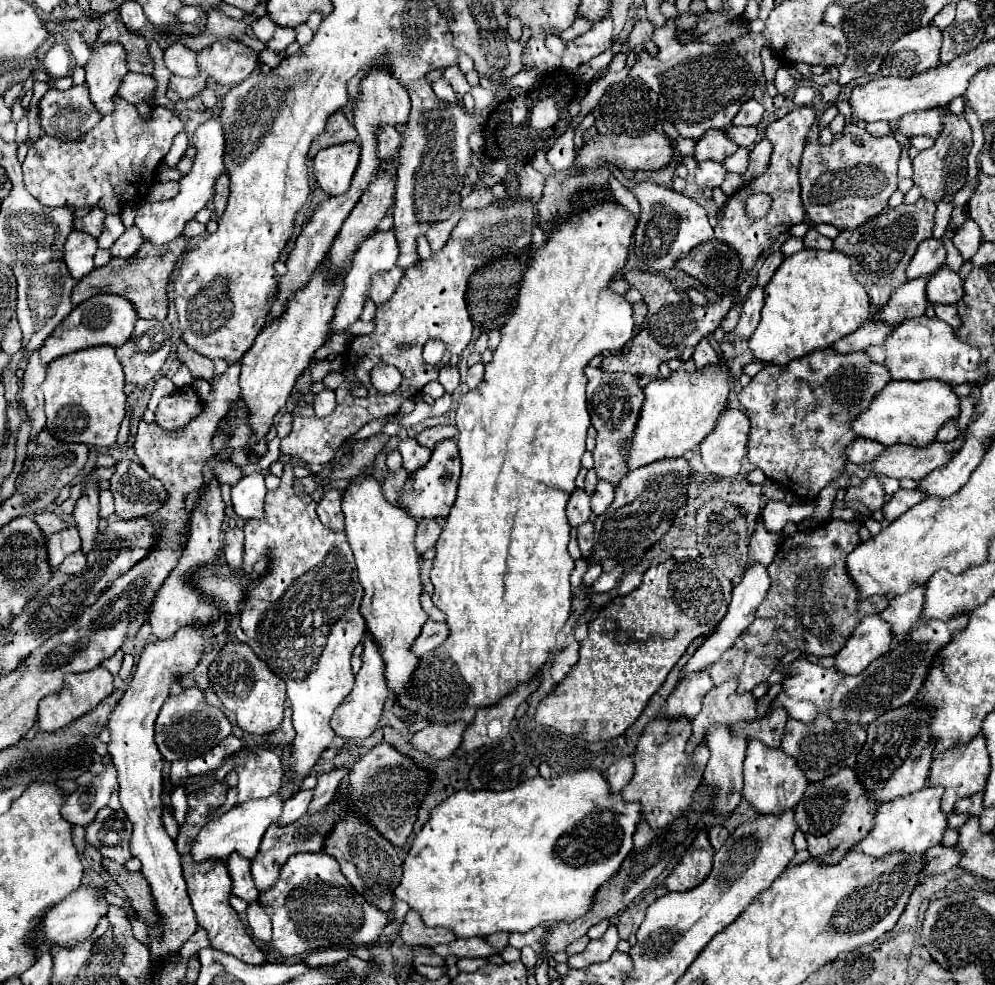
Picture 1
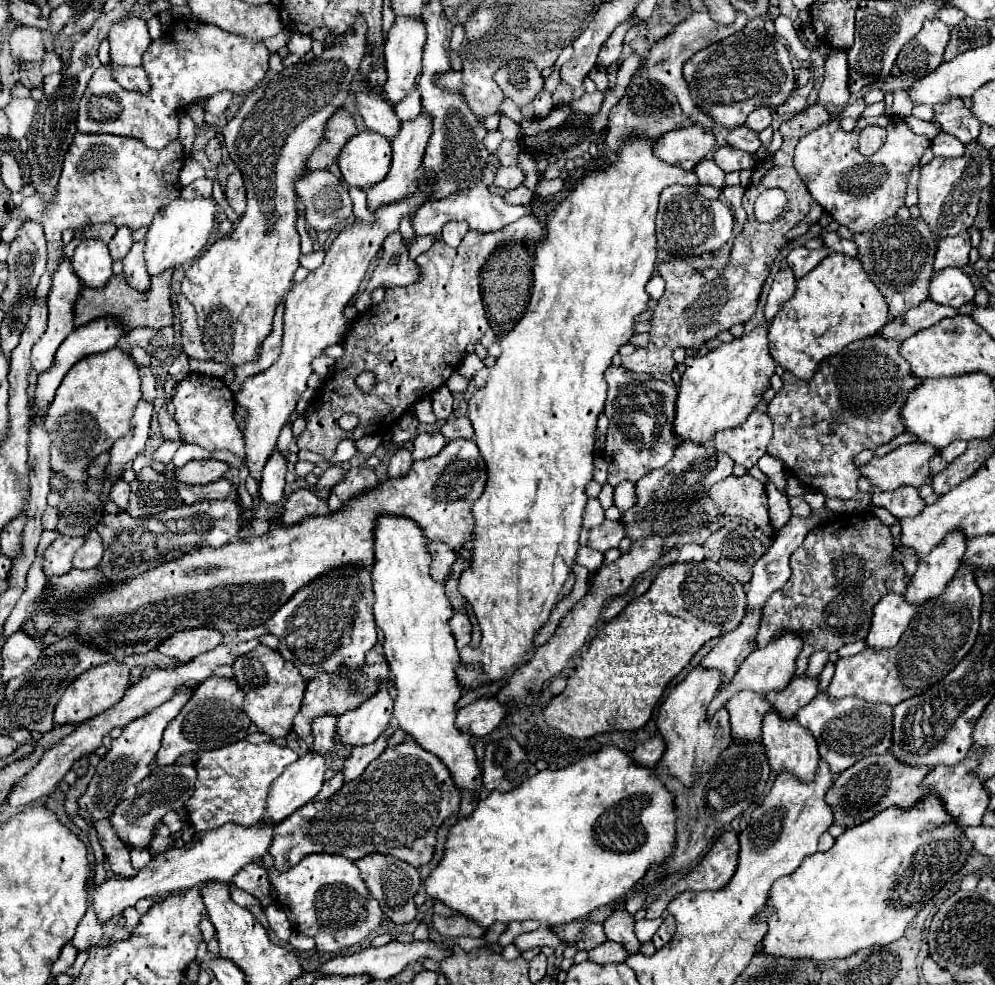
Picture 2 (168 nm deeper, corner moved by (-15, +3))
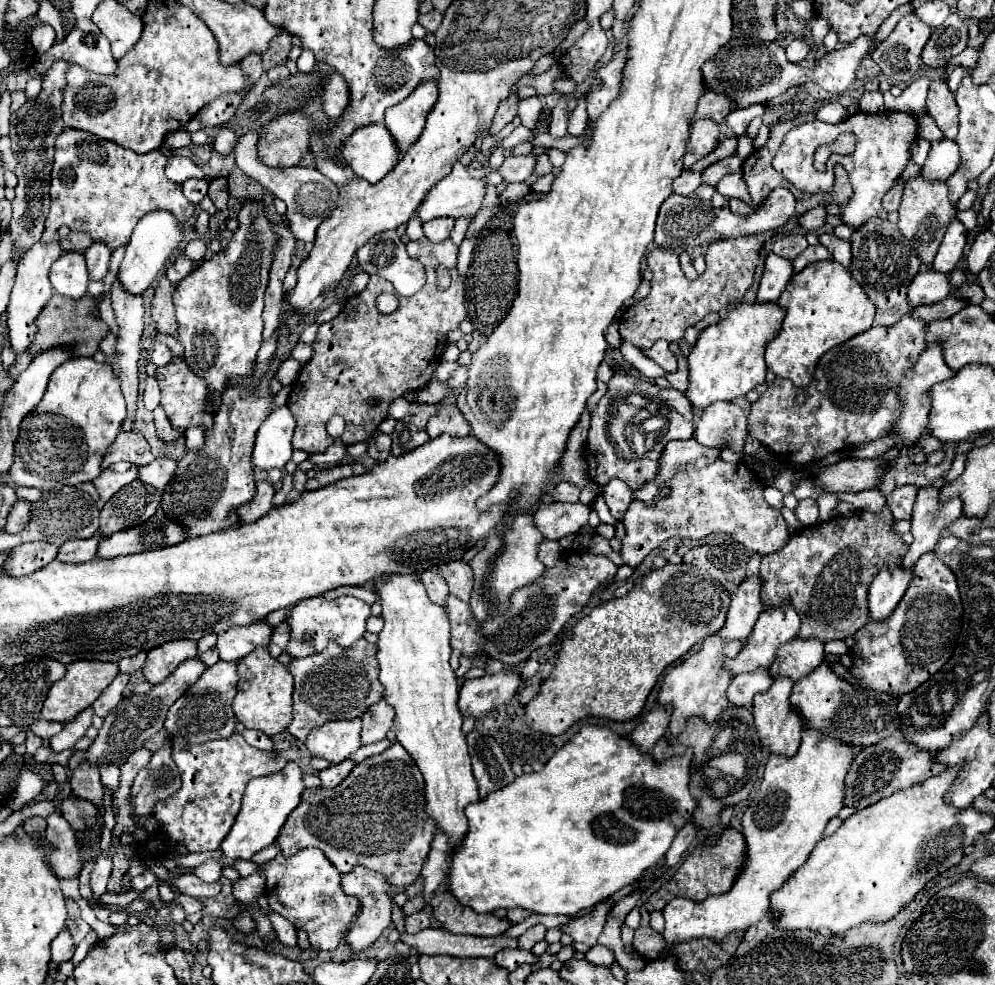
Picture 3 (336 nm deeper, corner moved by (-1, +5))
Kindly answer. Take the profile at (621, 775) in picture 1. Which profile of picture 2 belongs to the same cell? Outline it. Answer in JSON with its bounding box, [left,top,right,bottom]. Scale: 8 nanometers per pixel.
[631,734,665,768]

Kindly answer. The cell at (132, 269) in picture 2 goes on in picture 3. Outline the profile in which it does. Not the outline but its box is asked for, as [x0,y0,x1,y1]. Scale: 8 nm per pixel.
[111,278,145,432]

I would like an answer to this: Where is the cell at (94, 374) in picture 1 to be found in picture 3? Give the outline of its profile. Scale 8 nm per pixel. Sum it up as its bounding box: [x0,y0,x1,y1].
[9,356,125,490]

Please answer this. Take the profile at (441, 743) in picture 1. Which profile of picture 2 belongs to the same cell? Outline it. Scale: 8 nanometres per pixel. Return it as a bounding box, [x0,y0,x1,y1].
[457,696,507,738]

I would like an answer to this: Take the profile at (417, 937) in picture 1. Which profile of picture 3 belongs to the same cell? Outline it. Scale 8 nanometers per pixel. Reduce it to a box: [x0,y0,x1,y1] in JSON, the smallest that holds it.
[429,890,509,936]

